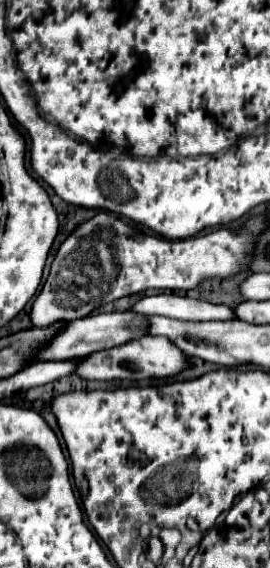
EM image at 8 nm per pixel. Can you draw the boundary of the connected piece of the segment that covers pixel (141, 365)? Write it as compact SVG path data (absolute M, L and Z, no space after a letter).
M139 337L125 345L103 349L97 353L91 353L89 357L83 357L73 375L81 379L91 381L111 381L111 379L131 379L131 381L143 381L149 377L171 377L177 375L187 365L185 355L173 347L173 343L167 337Z

